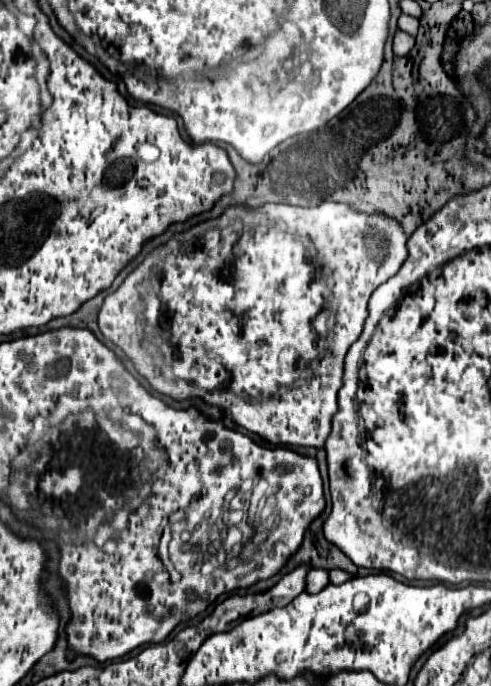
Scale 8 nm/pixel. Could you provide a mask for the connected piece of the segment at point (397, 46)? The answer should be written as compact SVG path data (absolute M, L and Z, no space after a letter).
M403 30L395 32L395 36L393 36L393 52L395 52L395 56L407 56L409 50L413 48L413 44L415 44L413 36L409 36Z

